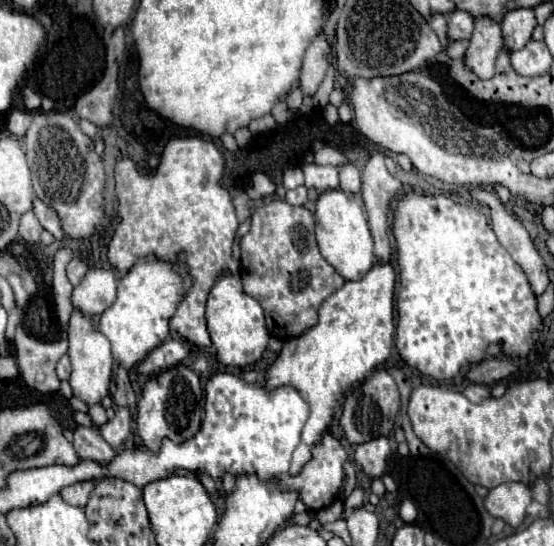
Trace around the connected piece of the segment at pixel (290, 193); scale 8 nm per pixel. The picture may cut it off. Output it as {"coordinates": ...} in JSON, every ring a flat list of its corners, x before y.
{"coordinates":[[301,186,301,188,295,188,295,190,287,190,287,198,285,198,289,204,293,206,305,206,309,202,307,198,307,188]]}

